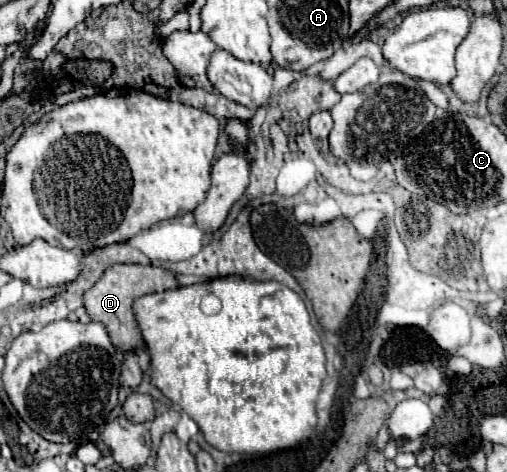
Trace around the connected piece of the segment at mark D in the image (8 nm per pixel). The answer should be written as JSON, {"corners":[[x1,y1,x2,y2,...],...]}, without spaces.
{"corners":[[113,264,101,274,101,278,95,282,95,286,83,294,83,304,85,304,85,310,91,316,91,320,105,326,113,346,119,348,121,352,131,352,141,342,141,334,139,334,139,328,133,318,133,310,131,310,133,300,143,294,161,292,161,290,169,290,175,286,177,286,175,274,167,272,163,268,139,266,139,264]]}

